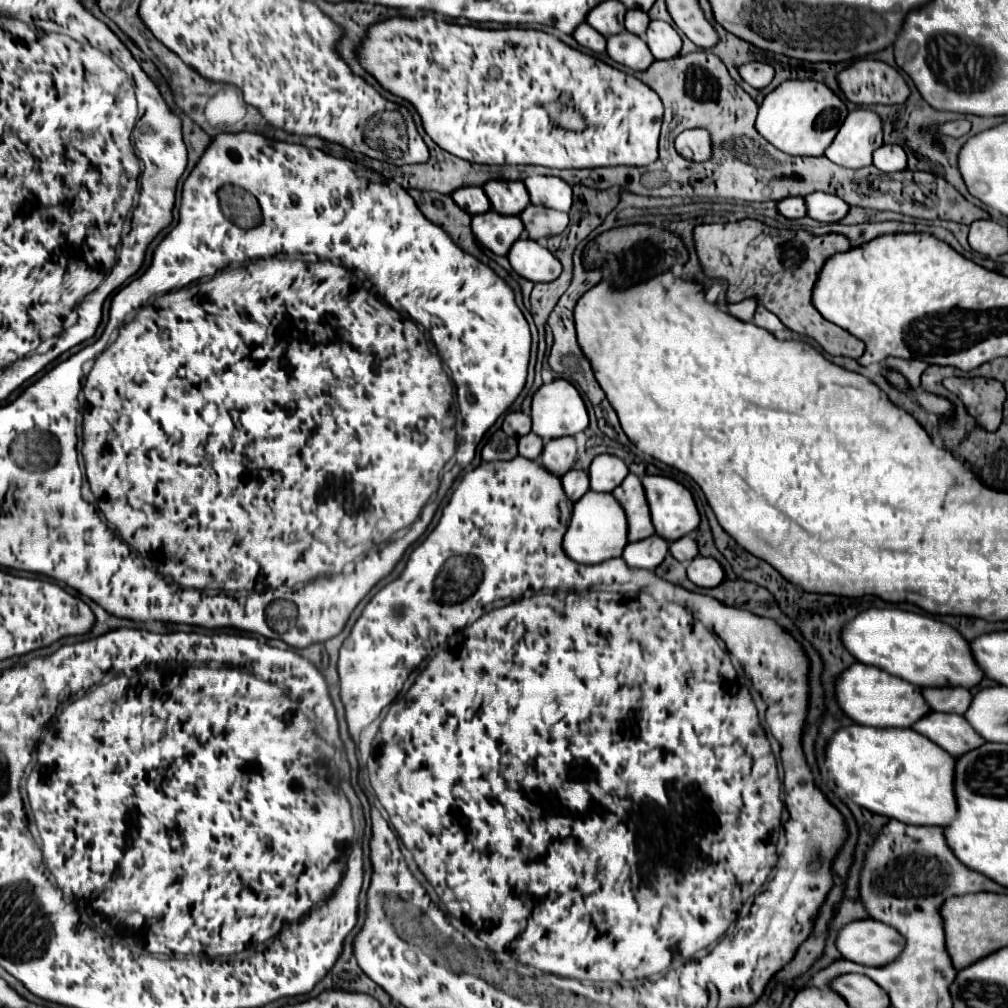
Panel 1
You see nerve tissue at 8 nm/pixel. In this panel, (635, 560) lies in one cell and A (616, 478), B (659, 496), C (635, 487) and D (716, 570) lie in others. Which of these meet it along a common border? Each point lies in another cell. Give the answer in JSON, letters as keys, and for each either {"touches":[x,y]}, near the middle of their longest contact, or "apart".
{"A":"apart","B":{"touches":[663,537]},"C":{"touches":[642,538]},"D":"apart"}

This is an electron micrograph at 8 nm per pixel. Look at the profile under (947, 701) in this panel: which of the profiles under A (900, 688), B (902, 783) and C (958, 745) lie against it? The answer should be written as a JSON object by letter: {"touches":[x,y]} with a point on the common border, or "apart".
{"A":{"touches":[926,700]},"B":"apart","C":{"touches":[948,712]}}

